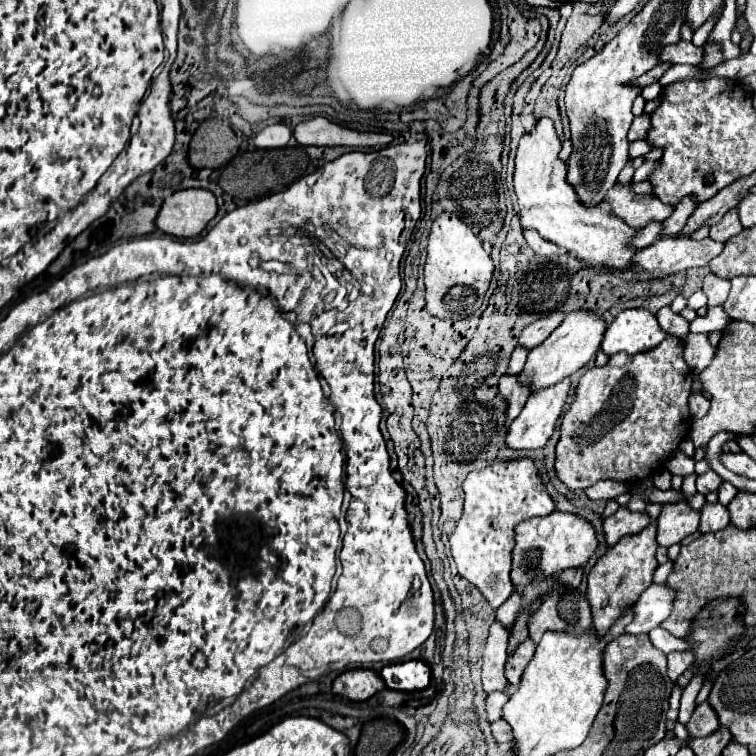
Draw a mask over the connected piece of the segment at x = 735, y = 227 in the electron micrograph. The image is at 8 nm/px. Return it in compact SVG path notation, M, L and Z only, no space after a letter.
M732 208L724 214L724 218L716 226L710 228L710 238L718 240L718 242L726 242L726 240L730 240L732 236L736 236L740 232L742 232L742 224L738 220L738 210Z

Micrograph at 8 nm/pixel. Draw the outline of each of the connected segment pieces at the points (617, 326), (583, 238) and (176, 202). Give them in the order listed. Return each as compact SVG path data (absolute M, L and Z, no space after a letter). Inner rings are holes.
M634 308L634 310L624 310L614 318L614 322L604 332L600 348L608 356L616 352L638 354L652 350L664 338L666 332L660 330L656 316L644 308Z
M538 118L536 128L520 138L514 168L514 192L518 196L522 228L538 230L540 236L568 252L574 252L592 268L624 270L636 252L628 248L628 240L634 238L636 230L600 206L586 208L580 204L576 192L572 192L572 186L566 182L566 164L558 158L560 148L562 142L548 118Z
M202 188L180 190L168 196L154 220L164 234L178 238L198 236L206 224L216 216L216 198Z

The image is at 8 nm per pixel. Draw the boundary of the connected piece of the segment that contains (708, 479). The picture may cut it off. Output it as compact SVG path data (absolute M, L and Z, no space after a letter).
M708 470L708 472L704 472L704 474L700 474L700 476L696 478L696 490L698 490L700 494L716 492L718 486L720 486L720 482L722 482L722 478L720 478L716 472Z

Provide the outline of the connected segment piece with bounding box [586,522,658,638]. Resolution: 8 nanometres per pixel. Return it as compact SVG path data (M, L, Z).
M654 522L648 524L640 534L622 538L616 546L612 546L590 570L588 574L588 592L586 598L592 608L592 618L594 618L594 630L602 638L608 634L616 618L628 610L636 598L652 584L652 574L658 566L654 552L656 552L656 526Z

